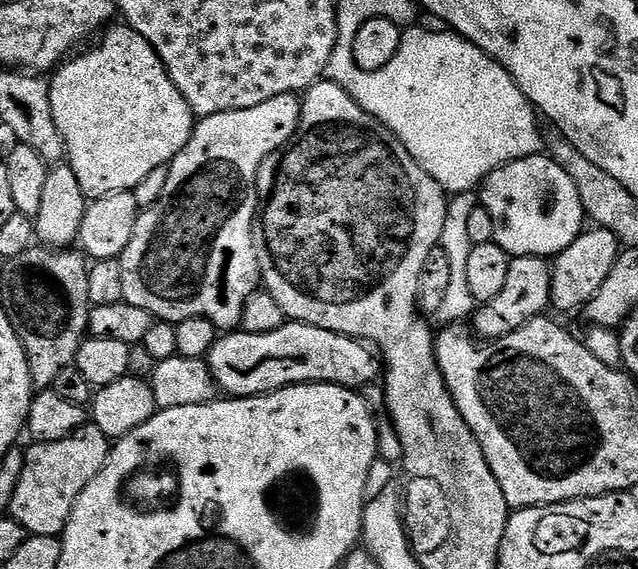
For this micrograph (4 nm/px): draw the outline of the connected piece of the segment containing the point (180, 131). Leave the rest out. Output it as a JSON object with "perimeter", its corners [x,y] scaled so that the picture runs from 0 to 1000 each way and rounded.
{"perimeter":[[[182,39],[155,70],[157,79],[146,91],[114,97],[86,121],[75,141],[78,193],[85,200],[85,221],[91,221],[91,236],[100,244],[103,285],[116,299],[122,327],[129,327],[129,341],[139,353],[180,337],[204,337],[229,306],[268,288],[292,250],[298,250],[304,223],[301,190],[265,137],[263,120],[248,102],[241,81],[235,81],[223,60],[193,39]]]}

